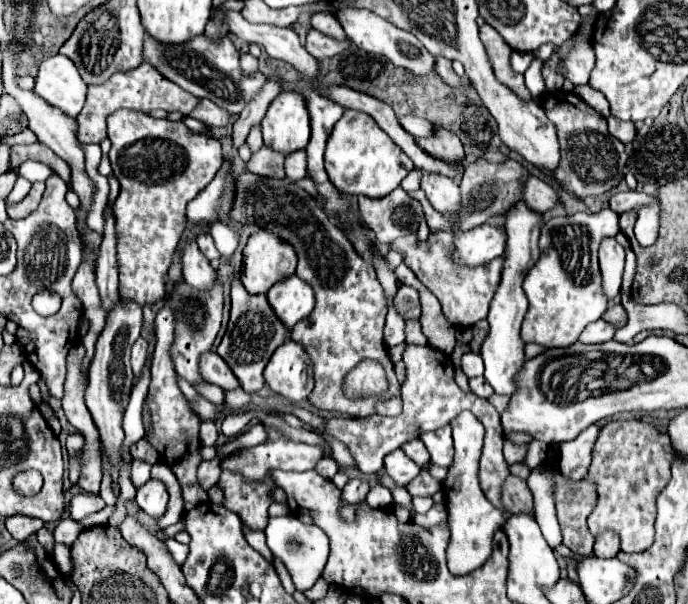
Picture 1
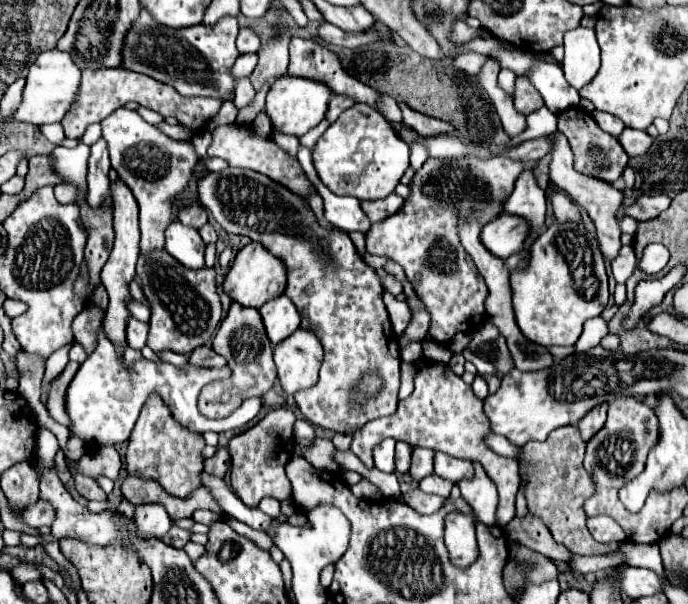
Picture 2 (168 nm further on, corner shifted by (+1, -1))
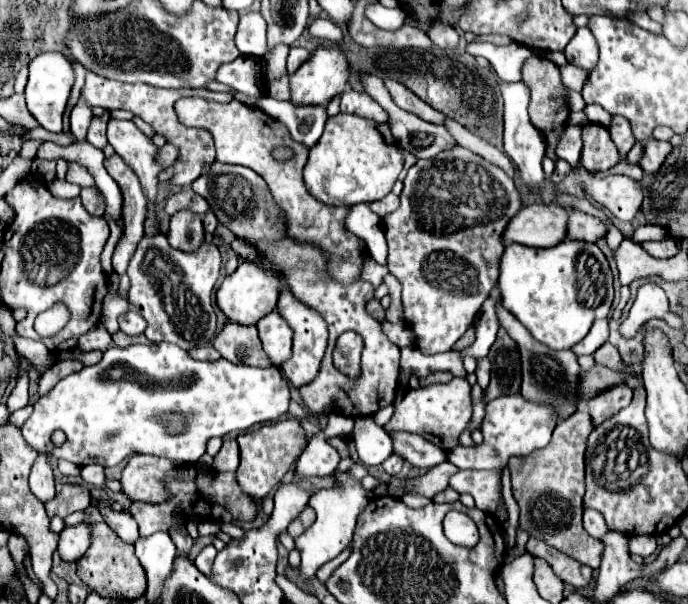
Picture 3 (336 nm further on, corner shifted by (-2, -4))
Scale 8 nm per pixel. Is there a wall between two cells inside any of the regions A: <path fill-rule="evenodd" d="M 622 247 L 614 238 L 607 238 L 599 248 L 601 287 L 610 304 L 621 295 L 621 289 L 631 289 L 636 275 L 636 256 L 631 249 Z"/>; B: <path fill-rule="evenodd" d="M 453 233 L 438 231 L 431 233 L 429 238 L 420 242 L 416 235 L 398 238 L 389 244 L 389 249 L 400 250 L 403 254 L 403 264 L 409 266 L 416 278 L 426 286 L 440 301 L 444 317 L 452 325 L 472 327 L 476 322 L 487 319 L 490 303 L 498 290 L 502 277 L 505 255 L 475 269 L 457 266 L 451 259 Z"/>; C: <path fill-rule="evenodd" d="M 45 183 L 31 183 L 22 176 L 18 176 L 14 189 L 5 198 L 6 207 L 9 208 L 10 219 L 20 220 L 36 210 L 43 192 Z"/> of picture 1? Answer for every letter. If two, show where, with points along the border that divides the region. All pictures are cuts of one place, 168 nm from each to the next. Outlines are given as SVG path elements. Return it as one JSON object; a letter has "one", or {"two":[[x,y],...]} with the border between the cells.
{"A":{"two":[[625,249],[623,269],[621,288]]},"B":"one","C":{"two":[[32,183],[29,191],[9,208]]}}

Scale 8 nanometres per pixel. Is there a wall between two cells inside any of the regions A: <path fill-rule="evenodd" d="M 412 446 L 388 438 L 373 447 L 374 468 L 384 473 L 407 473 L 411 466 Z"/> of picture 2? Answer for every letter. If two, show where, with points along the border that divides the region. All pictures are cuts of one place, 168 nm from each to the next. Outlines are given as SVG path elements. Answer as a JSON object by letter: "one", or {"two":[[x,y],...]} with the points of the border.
{"A":{"two":[[396,441],[393,456],[395,472]]}}

